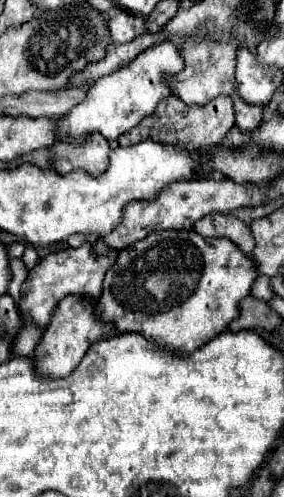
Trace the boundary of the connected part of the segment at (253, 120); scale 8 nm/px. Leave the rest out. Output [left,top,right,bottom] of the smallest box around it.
[232,94,264,134]

